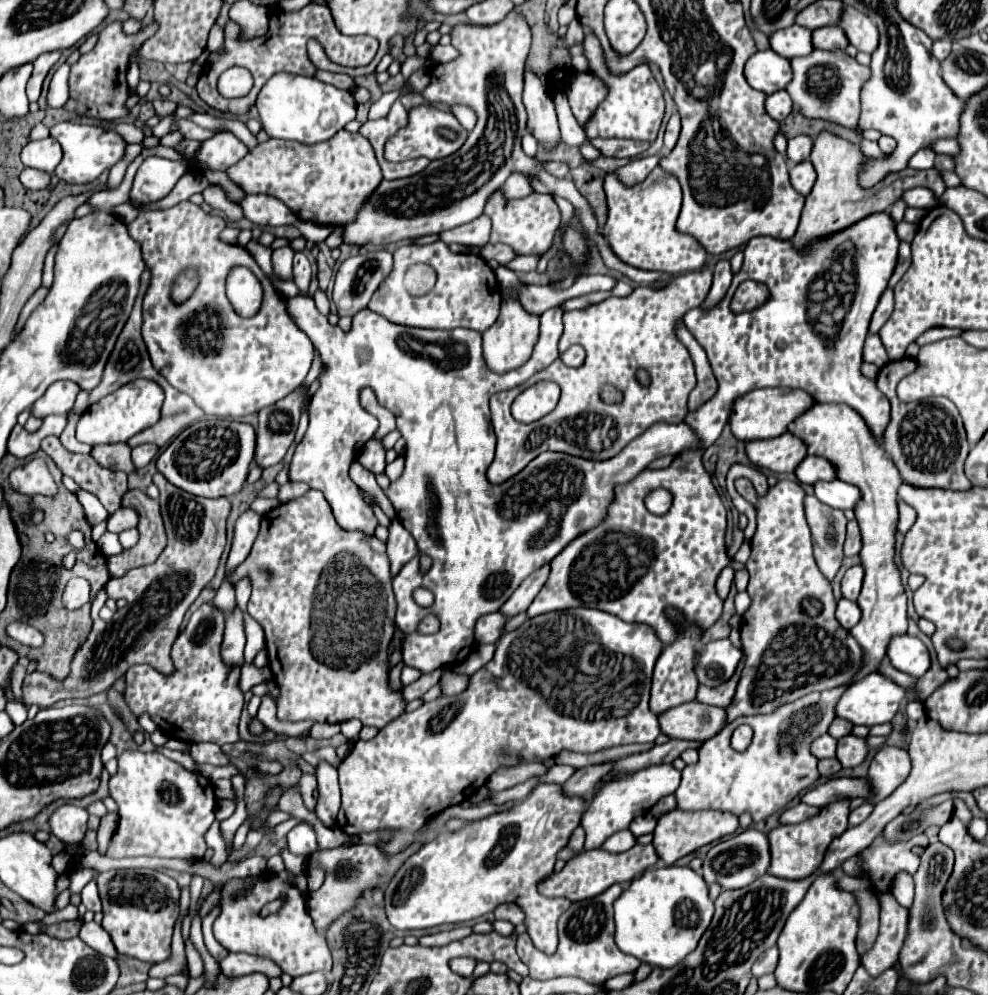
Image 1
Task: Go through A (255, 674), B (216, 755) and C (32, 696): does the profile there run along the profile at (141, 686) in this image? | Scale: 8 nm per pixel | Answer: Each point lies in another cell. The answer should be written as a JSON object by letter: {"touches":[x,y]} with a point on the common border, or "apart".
{"A":{"touches":[238,680]},"B":{"touches":[206,742]},"C":{"touches":[153,666]}}

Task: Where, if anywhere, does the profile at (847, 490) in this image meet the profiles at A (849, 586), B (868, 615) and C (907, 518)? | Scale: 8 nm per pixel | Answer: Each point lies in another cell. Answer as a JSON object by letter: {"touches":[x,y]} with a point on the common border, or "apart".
{"A":"apart","B":{"touches":[854,486]},"C":"apart"}

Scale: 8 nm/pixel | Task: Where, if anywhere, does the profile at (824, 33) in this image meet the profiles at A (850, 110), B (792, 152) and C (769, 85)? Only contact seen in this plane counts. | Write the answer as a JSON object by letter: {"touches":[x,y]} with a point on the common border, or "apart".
{"A":{"touches":[829,50]},"B":"apart","C":"apart"}

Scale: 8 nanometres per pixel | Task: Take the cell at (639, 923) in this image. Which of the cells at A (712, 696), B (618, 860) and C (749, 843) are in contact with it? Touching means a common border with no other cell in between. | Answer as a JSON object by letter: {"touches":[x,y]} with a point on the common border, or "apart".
{"A":"apart","B":{"touches":[638,875]},"C":{"touches":[703,878]}}

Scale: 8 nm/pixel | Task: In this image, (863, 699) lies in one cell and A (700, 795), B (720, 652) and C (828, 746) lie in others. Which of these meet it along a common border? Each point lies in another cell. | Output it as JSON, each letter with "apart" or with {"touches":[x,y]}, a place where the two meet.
{"A":{"touches":[837,701]},"B":"apart","C":"apart"}

